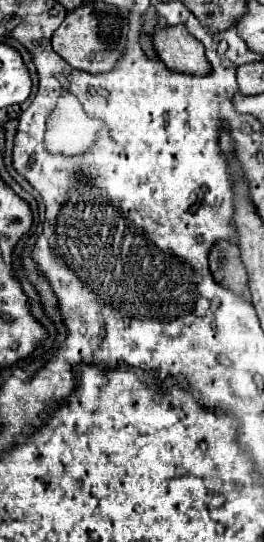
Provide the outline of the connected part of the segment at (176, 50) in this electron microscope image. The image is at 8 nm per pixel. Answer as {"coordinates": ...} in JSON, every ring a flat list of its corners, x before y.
{"coordinates":[[166,25,156,27,152,33,152,43,158,57,176,71,206,75,210,73,210,65,204,57,204,45,194,39,184,25]]}

